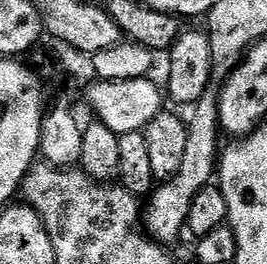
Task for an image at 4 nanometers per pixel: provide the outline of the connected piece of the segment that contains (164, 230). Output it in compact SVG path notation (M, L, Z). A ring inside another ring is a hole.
M214 88L205 91L201 99L190 110L191 121L186 122L187 138L185 139L185 155L181 159L181 167L173 179L162 182L150 194L145 205L145 229L152 241L159 242L164 247L171 244L187 228L189 206L193 203L193 195L201 191L201 187L212 184L217 173L217 158L221 152L219 137L221 126L219 124L219 94ZM148 203L148 205L147 205Z

